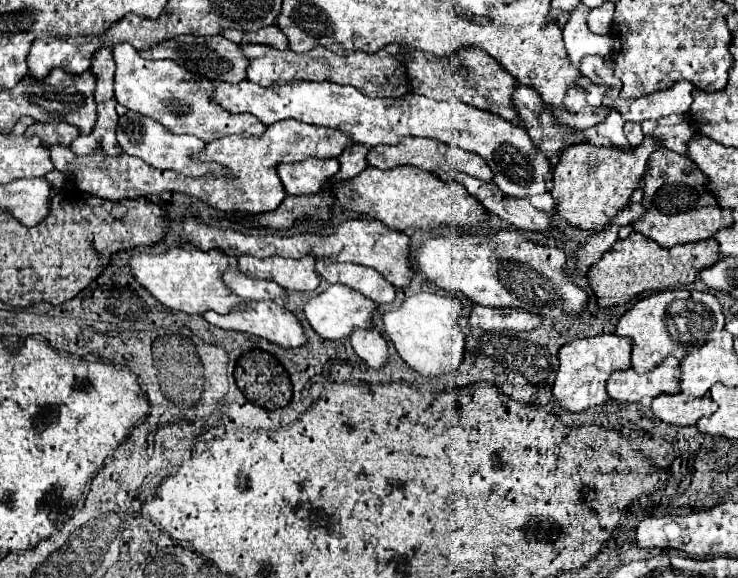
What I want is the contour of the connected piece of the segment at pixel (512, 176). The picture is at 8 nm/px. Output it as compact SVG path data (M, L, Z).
M218 81L212 99L230 113L252 113L264 125L272 125L284 119L296 119L308 125L348 131L352 139L366 147L396 145L404 137L428 137L444 141L452 147L482 155L488 167L496 173L496 185L504 195L512 199L524 199L546 193L550 161L534 143L530 145L528 133L520 127L512 127L498 115L464 105L458 99L434 101L414 93L406 95L404 99L372 99L362 95L352 85L338 85L330 81L300 81L284 87L260 87L250 81L240 81L236 85Z

